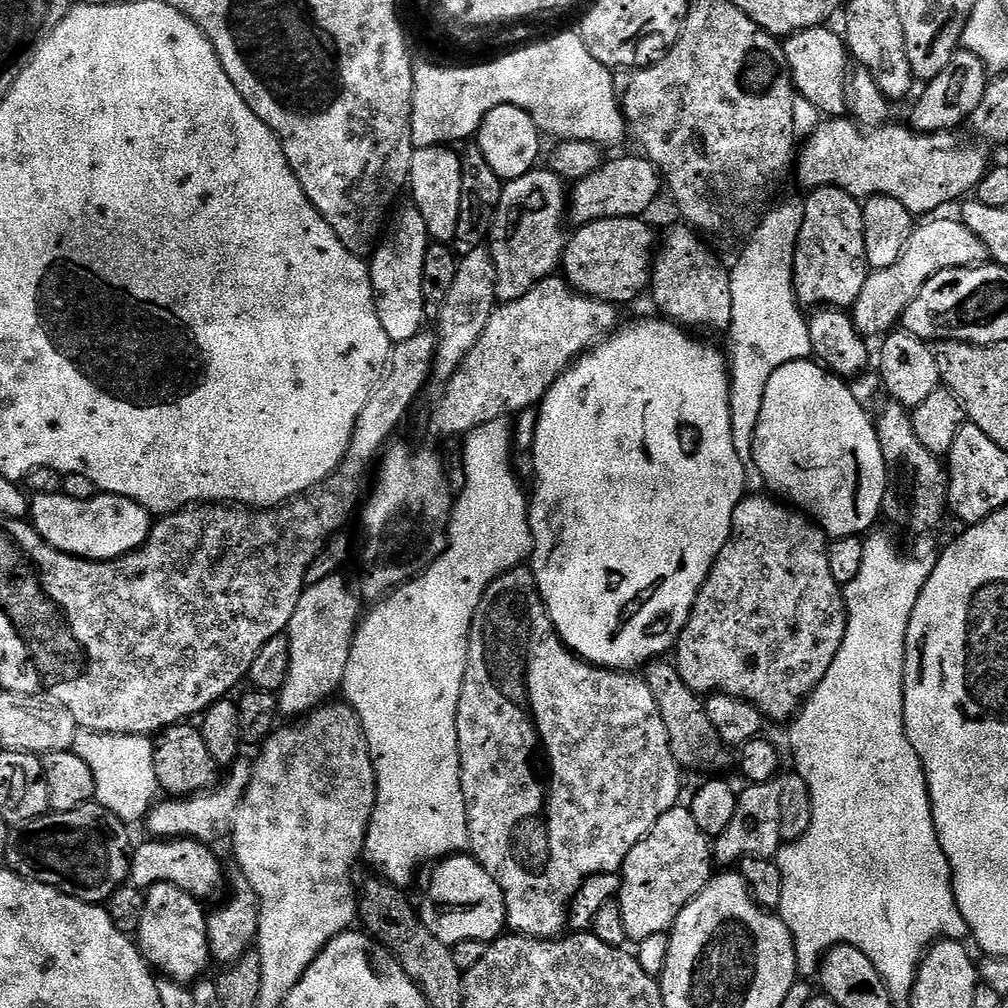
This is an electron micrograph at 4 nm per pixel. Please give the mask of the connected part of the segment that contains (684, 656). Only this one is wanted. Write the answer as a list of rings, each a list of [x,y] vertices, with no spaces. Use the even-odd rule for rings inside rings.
[[[768,494],[745,495],[734,510],[730,538],[726,542],[726,546],[722,546],[722,554],[718,554],[702,590],[694,602],[690,618],[676,642],[674,663],[677,670],[680,671],[682,682],[686,682],[686,686],[690,686],[690,690],[694,690],[698,694],[723,694],[746,700],[755,708],[759,708],[769,721],[784,719],[787,721],[789,718],[795,717],[804,701],[822,682],[822,678],[826,678],[826,670],[830,670],[830,662],[834,662],[834,658],[842,646],[848,625],[848,606],[844,602],[842,585],[834,578],[834,574],[830,574],[829,543],[829,537],[824,529],[795,507],[785,506],[779,499]]]

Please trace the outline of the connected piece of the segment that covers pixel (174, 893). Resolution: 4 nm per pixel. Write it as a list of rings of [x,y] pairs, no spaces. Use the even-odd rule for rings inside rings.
[[[158,883],[147,889],[144,897],[146,910],[142,910],[140,929],[134,933],[144,961],[161,977],[179,984],[195,984],[210,965],[206,908],[196,896],[174,884]]]

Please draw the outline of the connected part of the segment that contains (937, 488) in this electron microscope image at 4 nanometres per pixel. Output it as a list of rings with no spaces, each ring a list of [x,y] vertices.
[[[895,402],[888,405],[874,420],[882,446],[882,458],[888,471],[888,489],[884,495],[883,515],[892,524],[908,532],[932,532],[944,520],[948,506],[948,473],[941,457],[930,454],[914,434],[909,409]]]

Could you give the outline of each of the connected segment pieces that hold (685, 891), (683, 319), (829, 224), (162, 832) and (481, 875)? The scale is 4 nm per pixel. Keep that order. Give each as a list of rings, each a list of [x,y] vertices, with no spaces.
[[[677,806],[662,814],[662,818],[658,818],[650,834],[646,834],[646,838],[638,842],[638,846],[634,846],[630,854],[626,854],[624,865],[620,867],[618,875],[620,878],[618,899],[629,941],[638,942],[642,938],[650,938],[653,934],[668,932],[676,923],[678,914],[682,914],[684,907],[708,885],[708,881],[714,875],[710,838],[702,830],[698,830],[698,822],[694,822],[691,807]]]
[[[676,222],[662,236],[662,247],[652,262],[650,297],[660,307],[661,317],[683,329],[705,328],[708,332],[724,334],[732,327],[732,277],[726,264],[724,268],[723,262],[700,240],[703,240],[701,233],[683,222]]]
[[[814,188],[807,195],[792,267],[797,301],[801,305],[804,303],[808,310],[820,310],[825,306],[832,310],[851,309],[858,294],[862,294],[870,271],[861,201],[841,188]]]
[[[241,758],[227,769],[228,777],[221,779],[216,787],[206,791],[197,792],[195,796],[187,798],[164,798],[153,807],[146,817],[146,825],[153,837],[175,838],[188,837],[191,840],[213,842],[219,836],[227,837],[230,832],[232,816],[244,797],[248,783],[252,777],[252,764]]]
[[[445,856],[432,870],[428,889],[424,892],[424,905],[419,905],[418,911],[434,938],[451,946],[471,940],[491,942],[505,935],[508,919],[504,895],[498,882],[494,882],[494,878],[486,874],[486,870],[476,861],[475,856]]]

